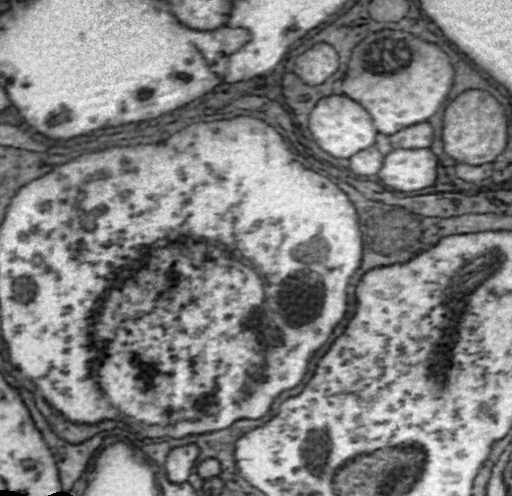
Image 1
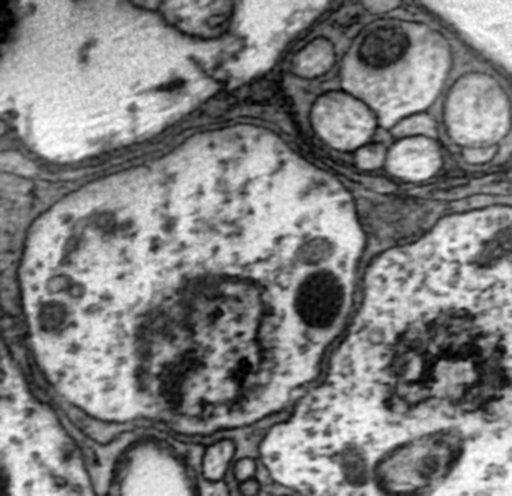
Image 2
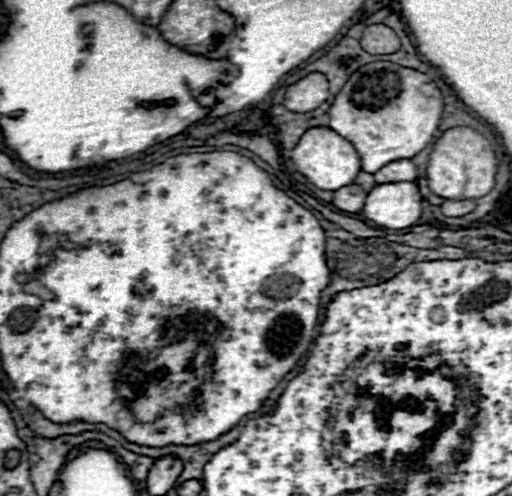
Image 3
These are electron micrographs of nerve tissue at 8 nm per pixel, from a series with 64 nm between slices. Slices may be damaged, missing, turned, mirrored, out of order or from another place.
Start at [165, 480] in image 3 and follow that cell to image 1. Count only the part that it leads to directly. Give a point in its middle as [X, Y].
[183, 460]

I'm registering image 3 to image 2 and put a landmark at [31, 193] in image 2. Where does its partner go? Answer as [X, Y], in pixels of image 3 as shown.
[11, 196]

